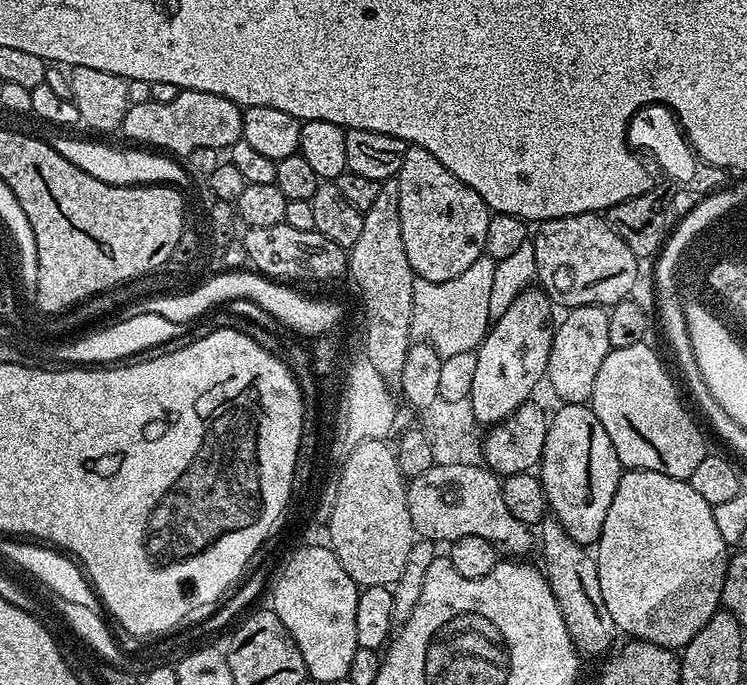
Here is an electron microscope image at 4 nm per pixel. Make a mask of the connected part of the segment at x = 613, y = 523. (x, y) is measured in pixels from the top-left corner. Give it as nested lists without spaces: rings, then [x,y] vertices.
[[[628,470],[623,473],[618,482],[618,490],[614,494],[614,502],[610,502],[610,510],[606,514],[606,522],[602,526],[602,534],[599,540],[594,545],[594,555],[596,558],[596,565],[598,566],[598,586],[602,586],[602,602],[606,602],[606,610],[610,610],[610,618],[614,618],[617,629],[621,633],[629,632],[629,637],[636,640],[647,640],[650,644],[660,644],[664,648],[670,648],[673,650],[679,649],[681,646],[689,644],[700,631],[706,626],[706,622],[712,617],[722,604],[722,597],[726,587],[726,581],[728,578],[728,565],[730,563],[730,549],[728,543],[722,538],[722,530],[718,530],[718,522],[714,520],[714,514],[712,513],[713,505],[706,502],[706,498],[702,498],[702,494],[698,494],[698,490],[694,490],[694,486],[688,480],[676,480],[672,476],[667,476],[661,472],[641,472],[639,470]]]

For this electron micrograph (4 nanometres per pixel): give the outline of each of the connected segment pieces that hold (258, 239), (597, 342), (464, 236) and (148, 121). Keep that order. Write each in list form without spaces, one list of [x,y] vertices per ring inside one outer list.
[[[282,223],[278,226],[248,228],[242,236],[247,263],[261,276],[277,282],[313,280],[316,284],[328,284],[331,280],[345,279],[348,258],[345,249],[327,240],[316,231],[294,230],[294,226]]]
[[[599,304],[582,306],[571,309],[568,316],[559,325],[555,325],[552,334],[552,349],[548,355],[547,383],[552,383],[552,388],[561,397],[561,401],[570,404],[584,404],[591,397],[594,378],[598,378],[598,366],[608,357],[610,351],[610,326],[608,325],[608,312]]]
[[[408,146],[404,149],[400,175],[395,177],[398,186],[398,218],[402,226],[402,246],[406,246],[406,258],[413,273],[421,280],[446,282],[458,278],[474,262],[485,255],[486,226],[490,226],[490,209],[488,203],[466,182],[459,180],[434,154],[425,148]]]
[[[181,90],[174,102],[131,105],[122,125],[122,132],[130,139],[137,140],[140,143],[137,145],[147,146],[152,150],[163,150],[168,154],[191,154],[199,148],[227,150],[232,147],[234,141],[241,139],[243,131],[241,105],[214,94],[187,90]]]

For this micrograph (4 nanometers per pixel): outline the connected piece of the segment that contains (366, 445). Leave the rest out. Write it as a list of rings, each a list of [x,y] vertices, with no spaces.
[[[367,440],[343,460],[341,468],[344,469],[340,472],[340,480],[335,481],[336,497],[326,525],[327,543],[338,558],[342,570],[350,574],[356,585],[366,588],[395,584],[398,574],[402,574],[402,566],[406,566],[406,554],[410,554],[414,543],[406,476],[400,473],[402,464],[396,460],[395,451],[391,447],[388,449],[386,445],[384,440]]]

